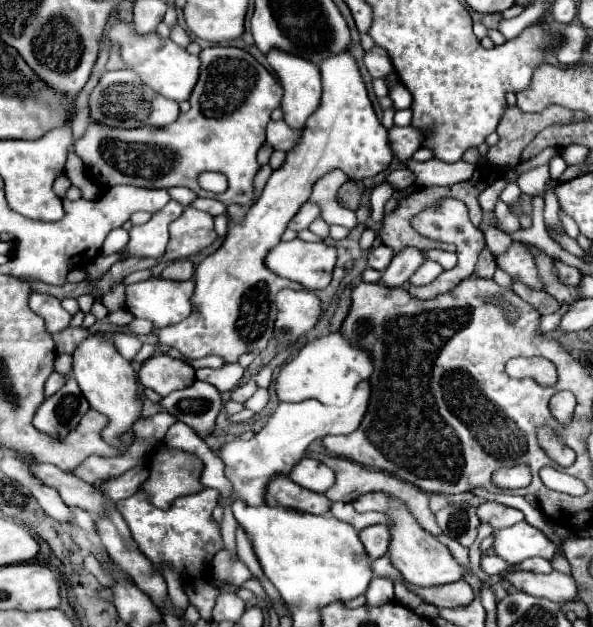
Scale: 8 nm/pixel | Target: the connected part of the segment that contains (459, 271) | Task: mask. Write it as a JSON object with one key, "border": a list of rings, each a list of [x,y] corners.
{"border":[[[443,200],[439,202],[439,206],[433,206],[433,208],[427,208],[423,210],[421,214],[417,214],[413,218],[413,228],[423,234],[423,236],[429,236],[433,240],[441,240],[441,242],[453,242],[457,246],[457,256],[459,256],[459,262],[455,268],[447,270],[447,272],[441,272],[439,278],[435,278],[431,284],[427,286],[411,286],[409,288],[409,294],[413,298],[419,298],[419,300],[431,300],[439,294],[445,294],[449,290],[453,290],[461,280],[465,280],[465,276],[471,276],[473,274],[473,268],[475,268],[475,262],[477,262],[477,256],[479,252],[485,248],[485,238],[483,238],[483,232],[479,228],[475,228],[467,216],[467,208],[463,202],[459,200]]]}

